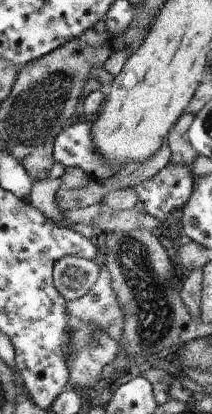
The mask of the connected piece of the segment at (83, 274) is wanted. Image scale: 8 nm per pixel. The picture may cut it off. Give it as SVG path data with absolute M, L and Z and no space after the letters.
M65 255L54 264L53 280L57 292L73 302L85 296L99 276L100 266L90 259Z

